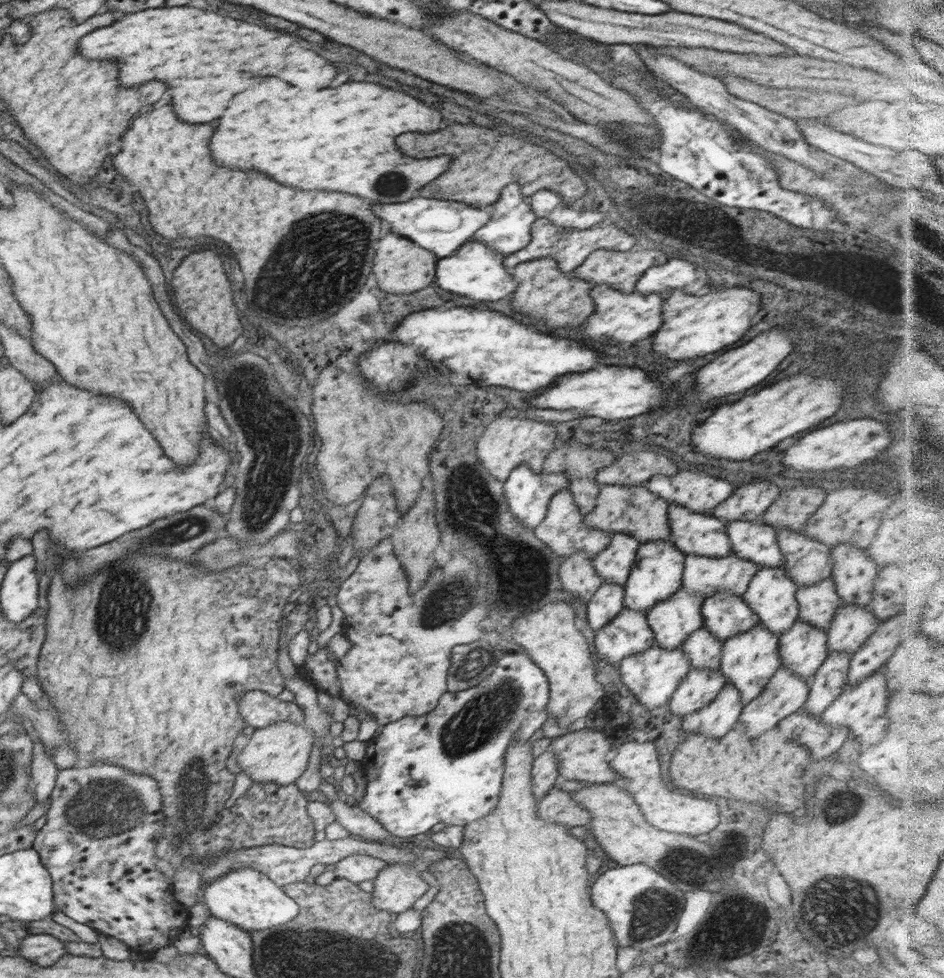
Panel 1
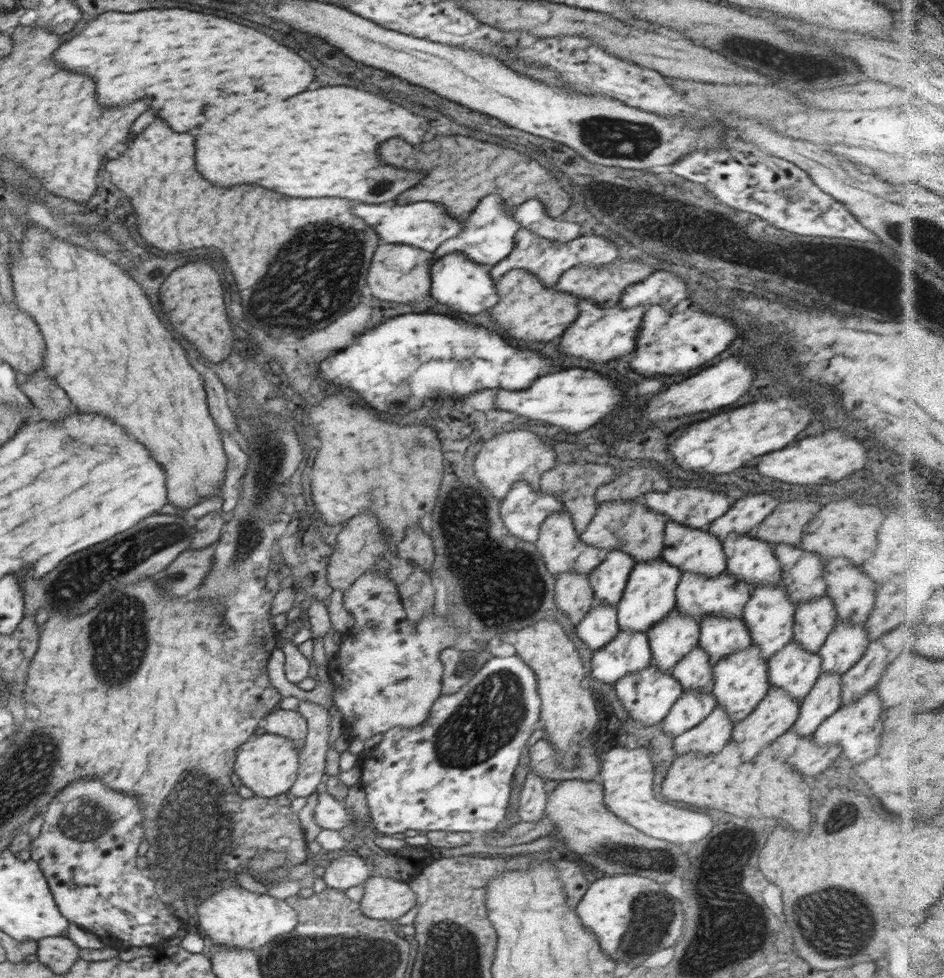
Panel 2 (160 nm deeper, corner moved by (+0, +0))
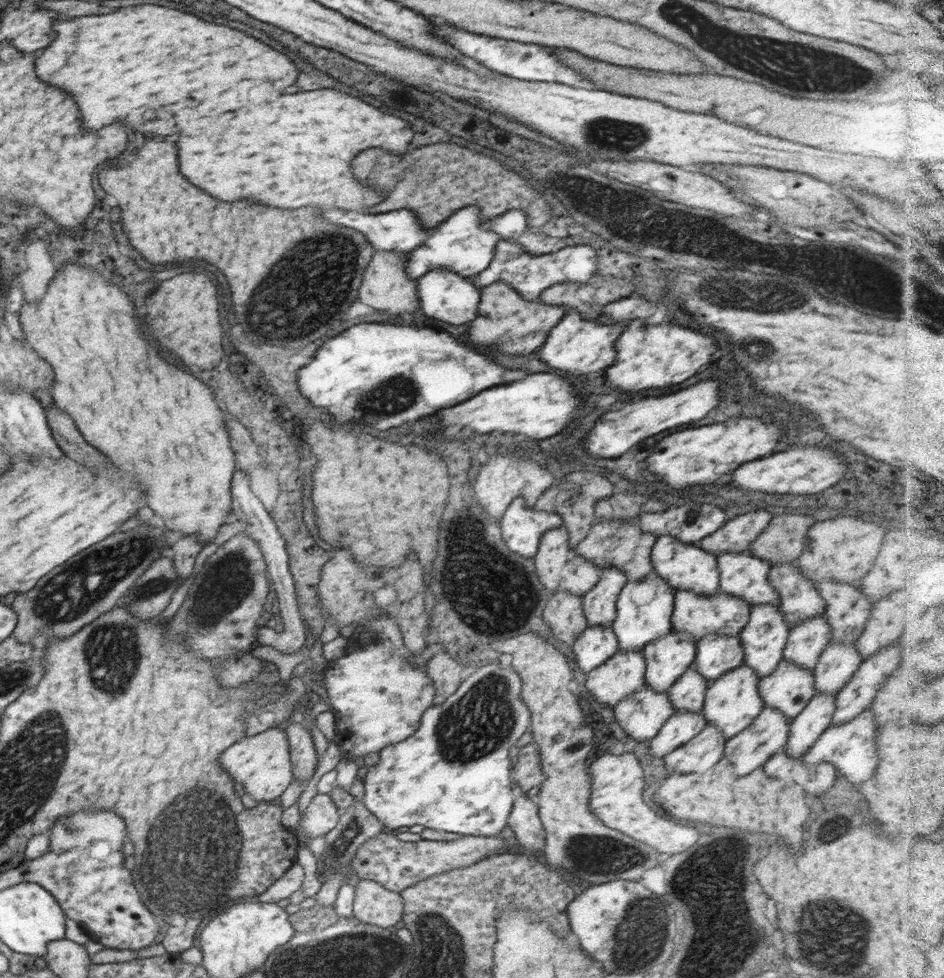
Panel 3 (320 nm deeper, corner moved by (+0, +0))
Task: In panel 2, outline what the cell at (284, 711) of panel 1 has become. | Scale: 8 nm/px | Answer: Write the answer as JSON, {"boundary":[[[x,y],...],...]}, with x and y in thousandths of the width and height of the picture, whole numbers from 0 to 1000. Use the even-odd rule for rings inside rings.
{"boundary":[[[300,726],[288,727],[279,737],[278,743],[283,749],[302,753],[314,760],[318,768],[323,761],[325,752],[324,736],[314,727]]]}

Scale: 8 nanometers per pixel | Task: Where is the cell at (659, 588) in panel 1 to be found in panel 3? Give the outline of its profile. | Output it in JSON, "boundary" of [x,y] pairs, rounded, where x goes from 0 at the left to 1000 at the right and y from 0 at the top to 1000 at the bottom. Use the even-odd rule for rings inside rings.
{"boundary":[[[689,585],[680,594],[664,595],[653,616],[653,633],[647,643],[656,656],[659,666],[680,666],[684,658],[706,650],[713,644],[711,633],[714,624],[715,605],[712,600]]]}

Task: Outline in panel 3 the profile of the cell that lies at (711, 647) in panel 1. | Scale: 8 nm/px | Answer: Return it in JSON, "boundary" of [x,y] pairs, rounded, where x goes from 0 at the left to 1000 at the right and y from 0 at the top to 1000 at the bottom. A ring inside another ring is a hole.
{"boundary":[[[734,680],[707,707],[715,728],[745,726],[747,708],[752,697]]]}

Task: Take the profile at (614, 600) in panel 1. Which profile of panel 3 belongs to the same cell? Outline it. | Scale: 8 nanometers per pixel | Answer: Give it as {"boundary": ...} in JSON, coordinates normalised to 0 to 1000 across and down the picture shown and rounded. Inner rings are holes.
{"boundary":[[[636,640],[621,641],[606,660],[610,679],[620,688],[640,680],[642,675],[650,672],[655,663],[650,645]]]}

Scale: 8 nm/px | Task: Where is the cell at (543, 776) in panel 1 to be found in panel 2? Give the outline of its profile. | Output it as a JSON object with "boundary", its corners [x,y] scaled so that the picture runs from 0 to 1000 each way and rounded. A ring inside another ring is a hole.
{"boundary":[[[560,789],[555,804],[551,808],[551,816],[548,822],[548,834],[550,840],[570,840],[576,833],[581,811],[576,809],[578,798]]]}

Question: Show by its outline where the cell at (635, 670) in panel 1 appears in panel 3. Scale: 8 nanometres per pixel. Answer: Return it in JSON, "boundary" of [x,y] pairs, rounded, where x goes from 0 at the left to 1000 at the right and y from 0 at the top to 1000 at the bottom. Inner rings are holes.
{"boundary":[[[685,700],[658,716],[649,727],[657,744],[676,760],[695,754],[715,729],[707,707],[695,708]]]}

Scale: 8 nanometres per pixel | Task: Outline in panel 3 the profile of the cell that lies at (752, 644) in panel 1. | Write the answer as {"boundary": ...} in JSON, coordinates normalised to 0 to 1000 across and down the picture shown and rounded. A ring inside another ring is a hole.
{"boundary":[[[784,680],[751,698],[745,722],[749,741],[755,741],[766,754],[773,756],[798,740],[810,722],[803,708],[804,691],[792,680]]]}

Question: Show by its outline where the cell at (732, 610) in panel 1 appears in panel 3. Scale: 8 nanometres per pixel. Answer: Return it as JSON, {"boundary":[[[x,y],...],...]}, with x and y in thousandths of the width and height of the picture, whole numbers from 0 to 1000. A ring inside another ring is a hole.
{"boundary":[[[749,648],[737,657],[736,684],[750,697],[787,679],[785,653],[770,648]]]}

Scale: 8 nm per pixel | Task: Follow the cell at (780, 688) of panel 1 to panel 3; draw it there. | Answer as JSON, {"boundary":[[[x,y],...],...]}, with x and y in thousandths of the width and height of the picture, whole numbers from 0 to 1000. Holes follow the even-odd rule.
{"boundary":[[[809,722],[797,741],[782,749],[782,753],[769,757],[767,774],[775,779],[780,789],[784,789],[784,791],[780,791],[782,796],[799,789],[807,781],[811,781],[811,777],[818,775],[832,763],[836,753],[837,739],[838,735],[831,732],[823,724]]]}

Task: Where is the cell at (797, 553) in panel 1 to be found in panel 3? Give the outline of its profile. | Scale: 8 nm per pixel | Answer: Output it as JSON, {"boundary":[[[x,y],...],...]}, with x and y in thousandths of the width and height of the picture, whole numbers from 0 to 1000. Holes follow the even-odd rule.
{"boundary":[[[829,573],[818,578],[814,591],[824,606],[824,618],[837,643],[854,633],[873,629],[875,617],[865,599],[851,589],[844,575]]]}

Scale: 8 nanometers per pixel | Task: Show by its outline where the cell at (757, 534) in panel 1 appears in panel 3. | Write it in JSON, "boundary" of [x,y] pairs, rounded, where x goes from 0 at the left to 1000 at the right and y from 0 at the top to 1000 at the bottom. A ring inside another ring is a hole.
{"boundary":[[[793,563],[766,564],[760,567],[760,580],[763,587],[763,605],[786,612],[796,621],[805,618],[822,618],[825,615],[824,606],[820,604],[820,599],[816,598],[814,586],[818,579],[813,573],[798,569]]]}

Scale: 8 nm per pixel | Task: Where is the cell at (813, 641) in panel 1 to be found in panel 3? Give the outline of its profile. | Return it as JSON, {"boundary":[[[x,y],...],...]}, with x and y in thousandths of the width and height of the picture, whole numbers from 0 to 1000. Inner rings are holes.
{"boundary":[[[833,675],[826,676],[814,691],[804,694],[803,708],[810,722],[823,724],[838,736],[865,710],[861,686]]]}

